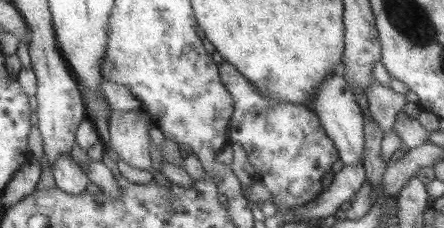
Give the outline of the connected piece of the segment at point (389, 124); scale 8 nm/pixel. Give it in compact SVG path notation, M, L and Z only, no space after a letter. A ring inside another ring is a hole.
M373 77L373 82L366 90L369 111L376 123L386 134L395 126L399 112L406 106L405 94L398 93L392 87L381 85Z

